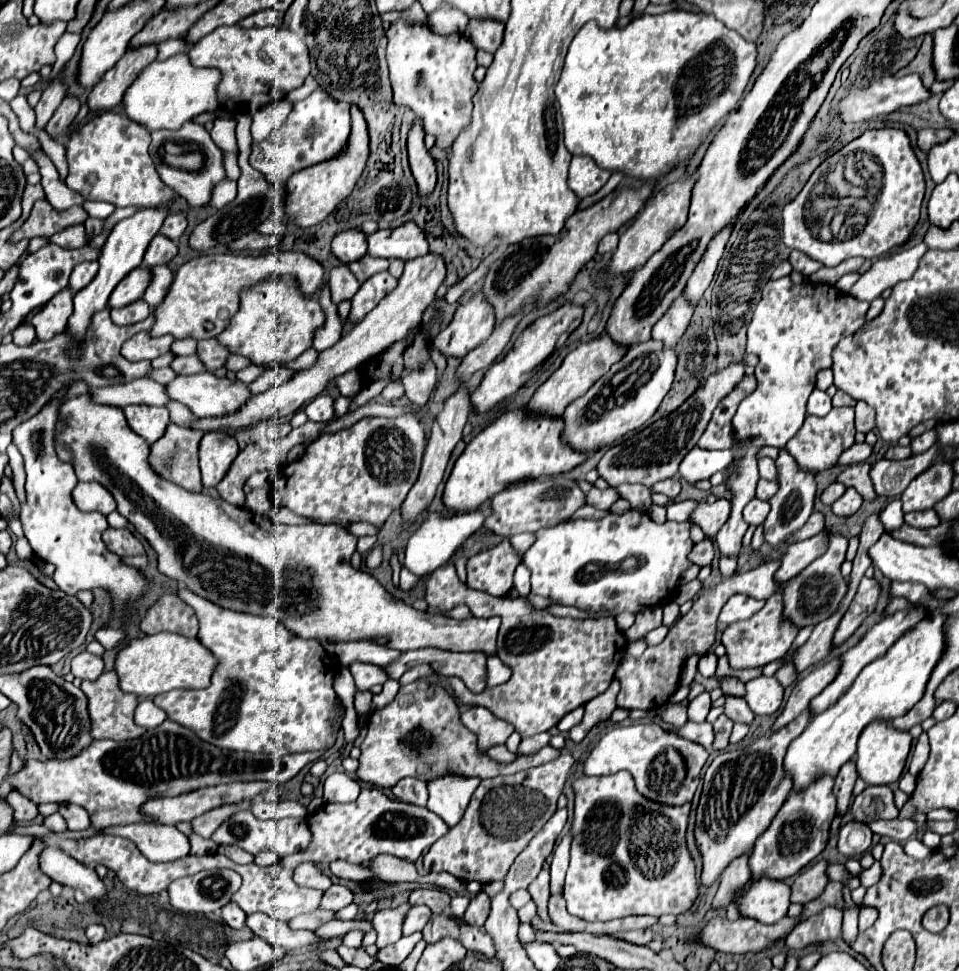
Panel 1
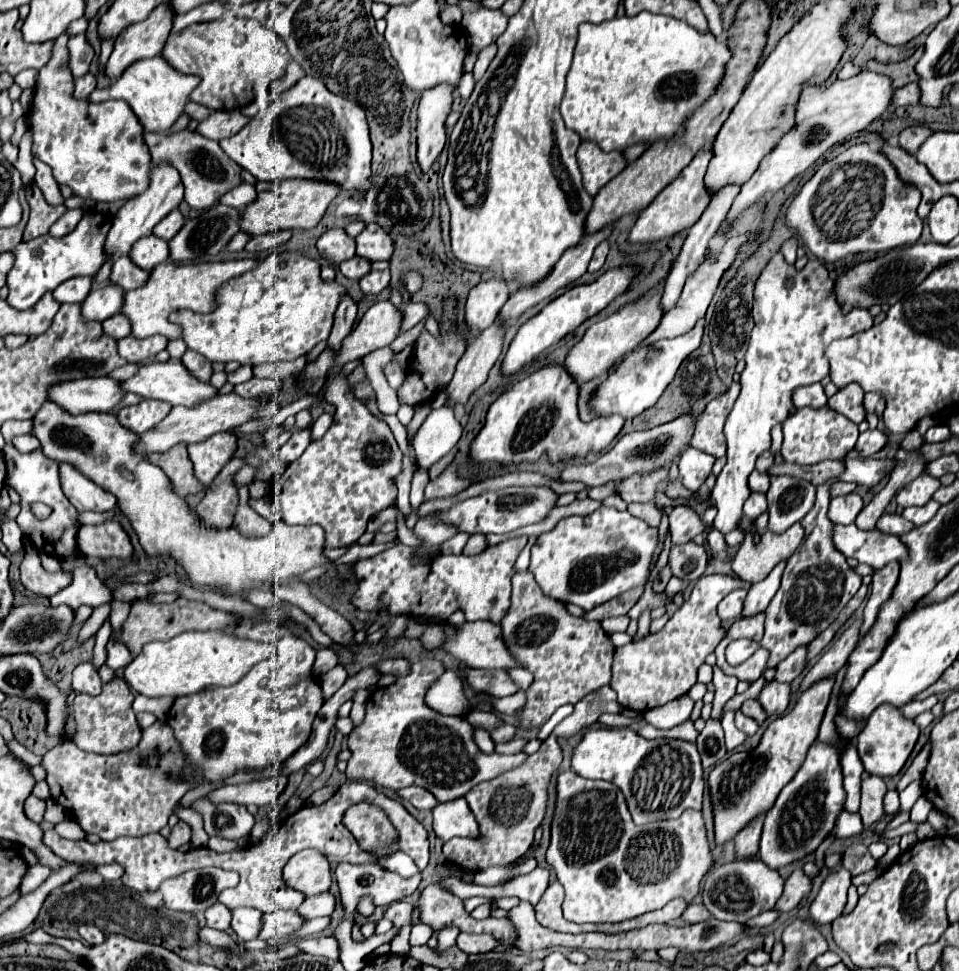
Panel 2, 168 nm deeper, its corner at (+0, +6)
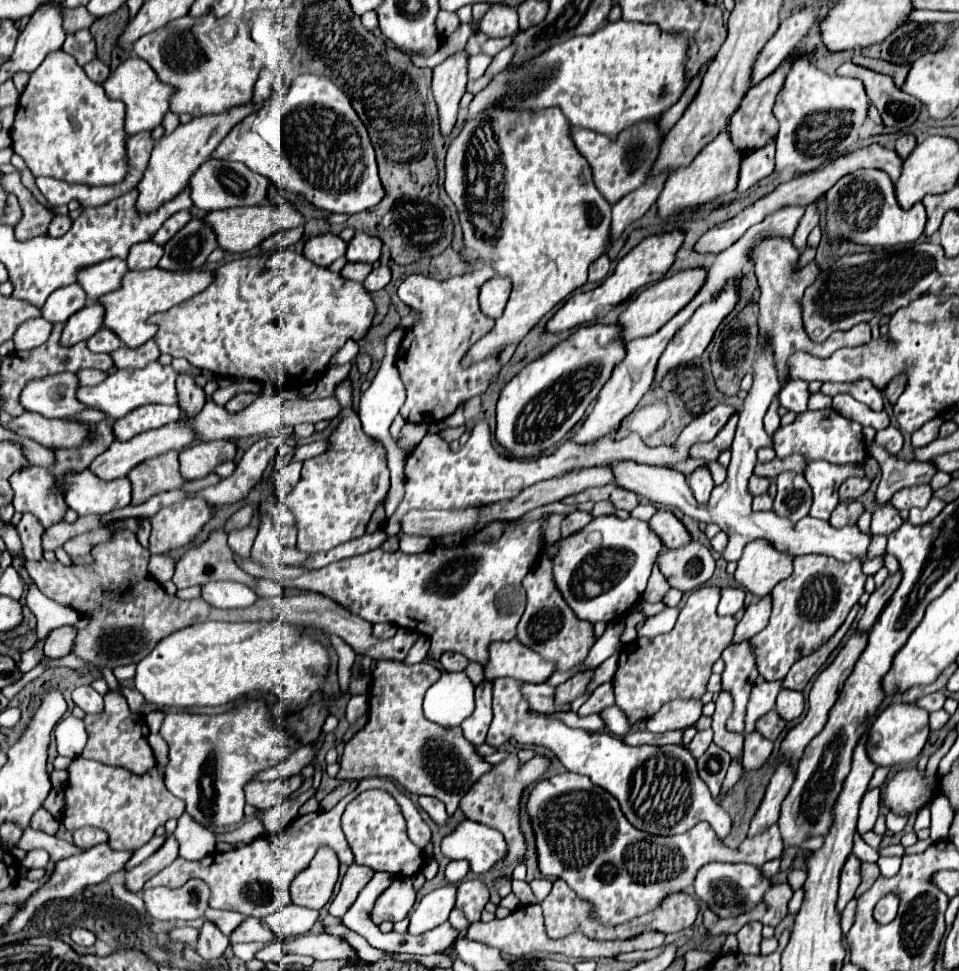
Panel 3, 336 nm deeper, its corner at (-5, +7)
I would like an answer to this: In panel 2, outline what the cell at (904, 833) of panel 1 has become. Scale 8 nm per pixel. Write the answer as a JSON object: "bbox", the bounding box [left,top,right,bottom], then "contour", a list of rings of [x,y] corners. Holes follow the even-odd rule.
{"bbox":[833,811,863,839],"contour":[[[843,811],[837,819],[837,827],[833,829],[833,837],[837,839],[847,839],[847,837],[853,837],[853,835],[859,835],[863,831],[863,823],[859,819],[859,813],[847,813]]]}

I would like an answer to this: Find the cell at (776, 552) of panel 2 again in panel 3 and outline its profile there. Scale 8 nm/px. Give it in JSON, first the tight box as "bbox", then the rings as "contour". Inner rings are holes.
{"bbox":[734,542,792,596],"contour":[[[750,542],[738,560],[734,578],[754,596],[766,596],[780,580],[790,576],[792,560],[790,554],[774,550],[768,542]]]}

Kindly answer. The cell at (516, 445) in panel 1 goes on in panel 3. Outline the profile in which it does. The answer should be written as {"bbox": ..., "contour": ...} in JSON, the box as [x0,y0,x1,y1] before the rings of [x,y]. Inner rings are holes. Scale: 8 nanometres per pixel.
{"bbox":[496,324,624,458],"contour":[[[592,324],[582,326],[572,334],[566,342],[552,348],[542,358],[528,364],[522,372],[518,372],[500,392],[498,406],[496,406],[496,442],[510,450],[518,458],[532,458],[542,454],[544,450],[556,446],[564,440],[576,422],[584,416],[588,404],[598,396],[604,382],[610,378],[612,368],[624,358],[624,344],[620,340],[618,326],[606,324]]]}

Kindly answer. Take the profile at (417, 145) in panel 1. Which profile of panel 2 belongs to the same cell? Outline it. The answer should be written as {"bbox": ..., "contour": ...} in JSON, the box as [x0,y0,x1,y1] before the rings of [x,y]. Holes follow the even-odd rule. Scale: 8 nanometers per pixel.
{"bbox":[417,83,453,171],"contour":[[[439,83],[423,93],[419,103],[419,123],[417,123],[417,159],[423,171],[429,171],[435,157],[445,147],[445,119],[451,113],[453,87]]]}

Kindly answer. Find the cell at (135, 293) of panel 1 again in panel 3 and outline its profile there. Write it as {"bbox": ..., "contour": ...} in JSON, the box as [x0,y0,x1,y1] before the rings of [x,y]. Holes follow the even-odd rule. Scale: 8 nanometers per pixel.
{"bbox":[62,302,104,346],"contour":[[[92,302],[78,310],[78,314],[72,314],[72,318],[66,322],[66,328],[62,330],[62,344],[72,346],[76,342],[88,340],[94,332],[102,328],[104,322],[104,310],[98,306],[98,302]]]}

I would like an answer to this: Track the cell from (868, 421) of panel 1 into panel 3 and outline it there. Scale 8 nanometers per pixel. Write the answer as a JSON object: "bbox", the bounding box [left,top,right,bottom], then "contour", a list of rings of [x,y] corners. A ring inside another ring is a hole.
{"bbox":[884,376,906,404],"contour":[[[896,376],[896,378],[884,388],[884,396],[886,396],[886,400],[888,400],[890,404],[894,404],[894,402],[898,400],[898,396],[902,394],[904,386],[906,386],[906,376]]]}

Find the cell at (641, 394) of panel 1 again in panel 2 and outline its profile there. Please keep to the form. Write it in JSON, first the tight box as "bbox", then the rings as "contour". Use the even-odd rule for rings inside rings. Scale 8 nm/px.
{"bbox":[591,319,705,419],"contour":[[[699,319],[697,325],[691,331],[687,331],[685,335],[679,335],[675,339],[661,339],[661,341],[653,343],[653,347],[643,347],[643,349],[627,355],[625,363],[621,363],[621,367],[617,367],[617,373],[609,375],[601,383],[599,391],[595,393],[595,397],[591,401],[595,415],[597,417],[623,415],[625,419],[633,419],[633,417],[641,415],[645,409],[653,407],[657,403],[657,399],[661,397],[661,393],[665,391],[665,387],[673,381],[681,361],[685,357],[689,357],[701,345],[703,325],[705,325],[705,319]]]}

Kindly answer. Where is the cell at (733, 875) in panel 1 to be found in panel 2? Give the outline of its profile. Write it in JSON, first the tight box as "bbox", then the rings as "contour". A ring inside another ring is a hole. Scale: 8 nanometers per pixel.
{"bbox":[735,815,765,859],"contour":[[[763,815],[755,817],[745,829],[741,829],[741,833],[735,835],[735,855],[737,855],[737,859],[747,859],[747,857],[757,855],[763,819],[765,819]]]}

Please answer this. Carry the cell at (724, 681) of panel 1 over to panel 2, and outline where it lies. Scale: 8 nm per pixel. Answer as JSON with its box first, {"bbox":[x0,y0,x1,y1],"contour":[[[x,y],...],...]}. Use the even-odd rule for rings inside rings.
{"bbox":[741,699,767,725],"contour":[[[755,699],[745,701],[745,703],[743,703],[743,707],[741,707],[741,711],[743,711],[743,715],[747,715],[747,717],[755,719],[759,725],[763,725],[763,721],[767,719],[767,713],[765,713],[765,711],[763,711],[763,707],[759,705],[759,701],[755,701]]]}

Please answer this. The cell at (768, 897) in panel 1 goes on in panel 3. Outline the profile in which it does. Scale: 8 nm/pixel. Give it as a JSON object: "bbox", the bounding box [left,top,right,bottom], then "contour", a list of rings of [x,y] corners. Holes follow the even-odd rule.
{"bbox":[696,862,772,916],"contour":[[[710,862],[702,866],[696,874],[696,896],[708,904],[708,908],[718,916],[734,916],[740,912],[754,910],[758,904],[764,902],[766,890],[772,886],[772,878],[764,876],[760,868],[750,864],[722,864],[722,862]]]}

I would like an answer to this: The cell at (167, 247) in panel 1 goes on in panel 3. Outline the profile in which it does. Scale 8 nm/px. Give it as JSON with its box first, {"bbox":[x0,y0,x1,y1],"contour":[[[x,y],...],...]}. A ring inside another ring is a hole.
{"bbox":[126,240,164,270],"contour":[[[152,240],[138,242],[132,246],[126,262],[128,262],[130,270],[148,270],[160,262],[162,254],[164,254],[164,248],[158,246],[156,242],[152,242]]]}

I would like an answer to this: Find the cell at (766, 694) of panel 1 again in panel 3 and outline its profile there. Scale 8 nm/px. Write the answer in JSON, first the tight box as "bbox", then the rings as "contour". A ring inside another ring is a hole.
{"bbox":[776,690,804,720],"contour":[[[780,690],[778,698],[776,698],[776,712],[784,718],[784,720],[794,720],[802,714],[804,710],[804,698],[802,692],[796,690]]]}

